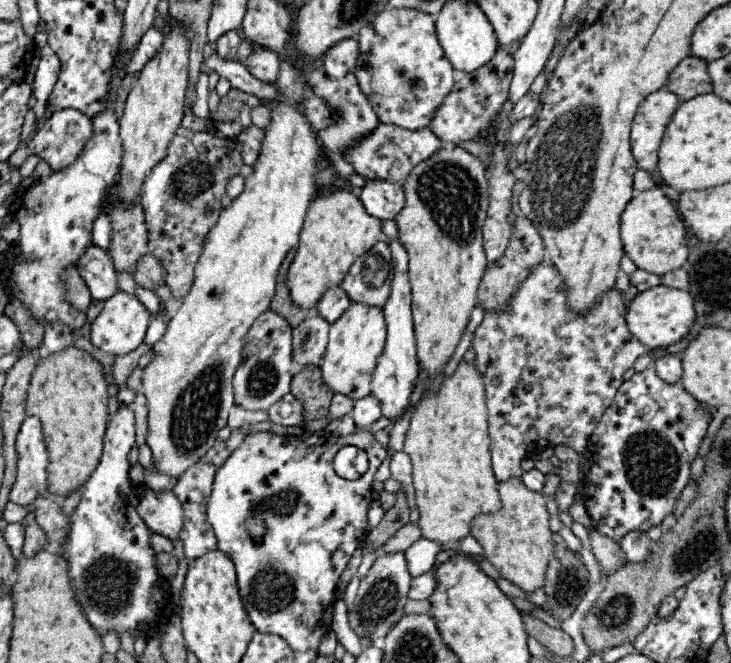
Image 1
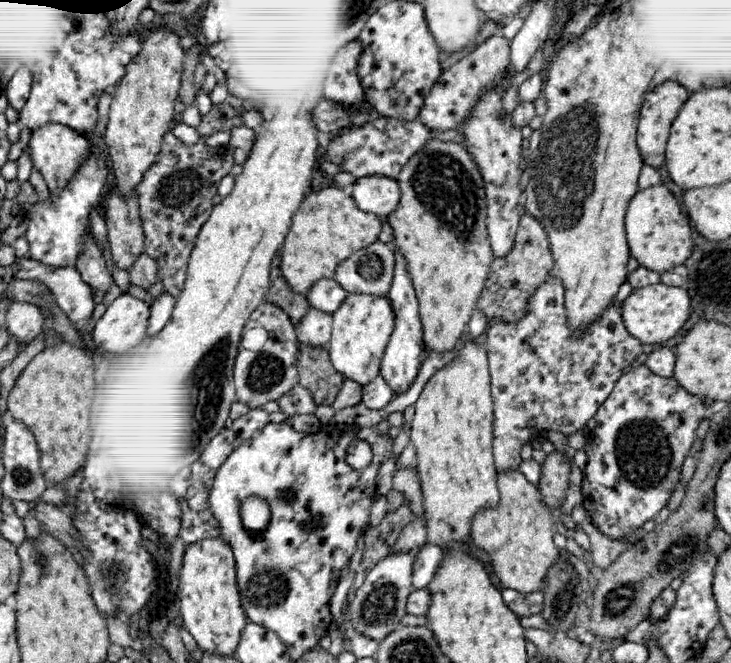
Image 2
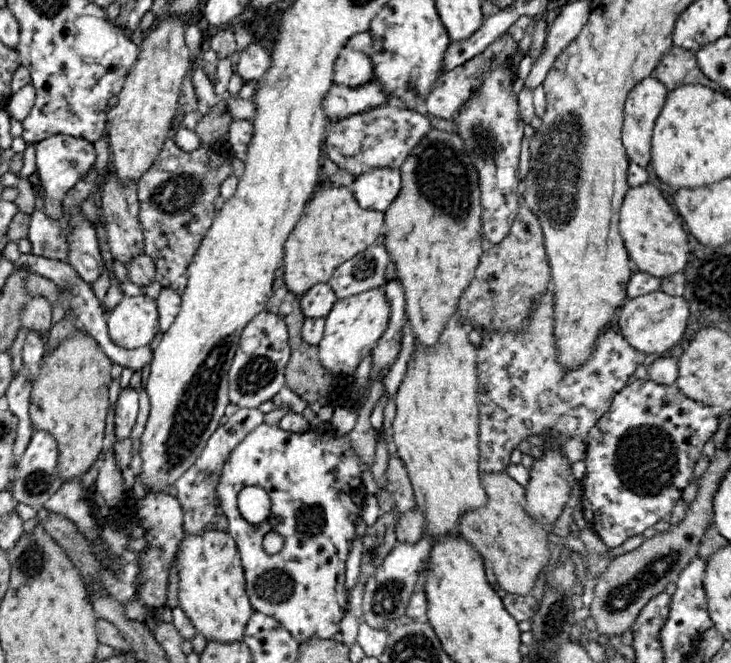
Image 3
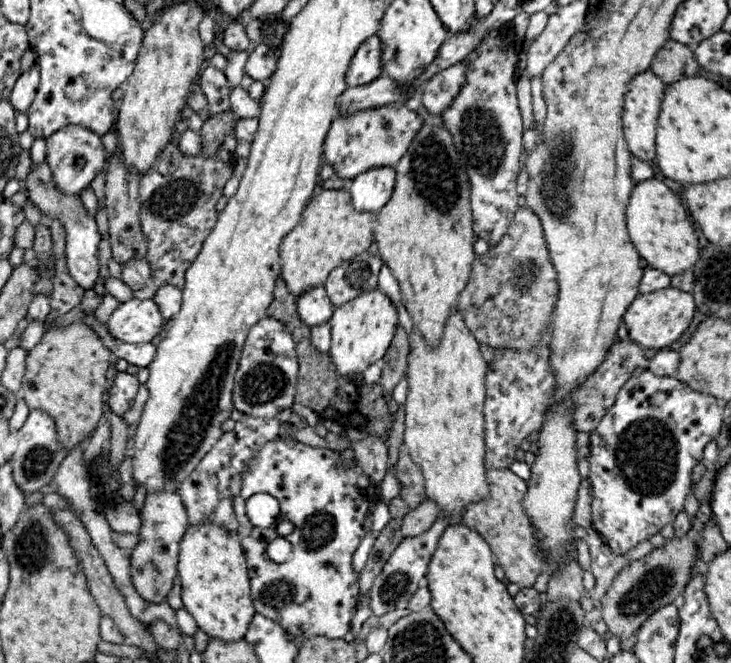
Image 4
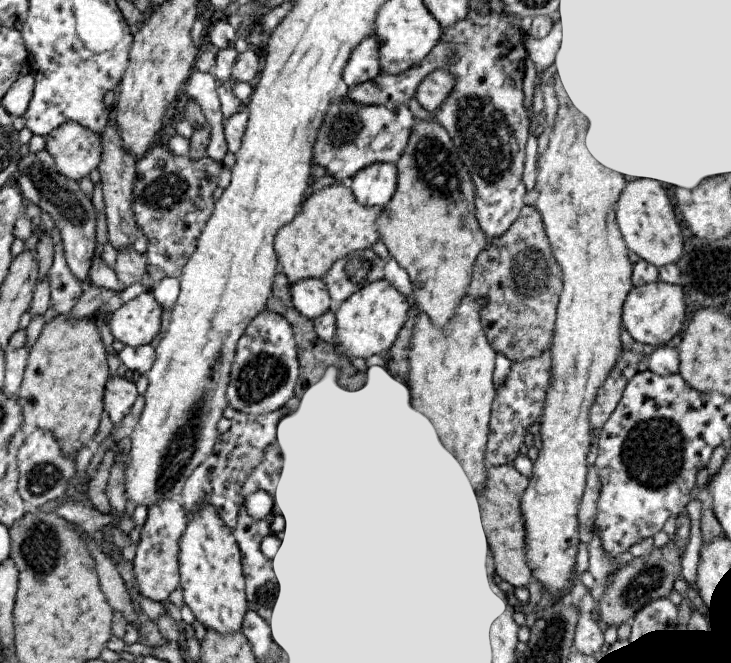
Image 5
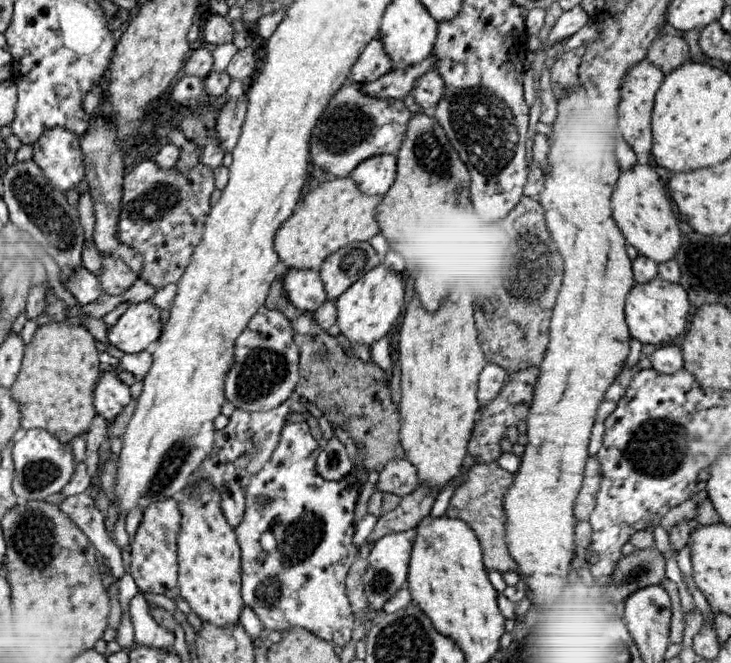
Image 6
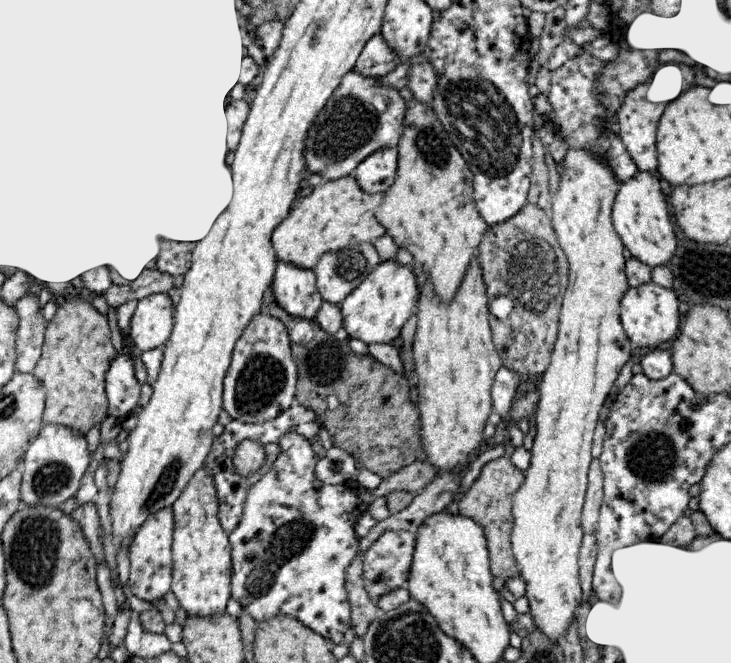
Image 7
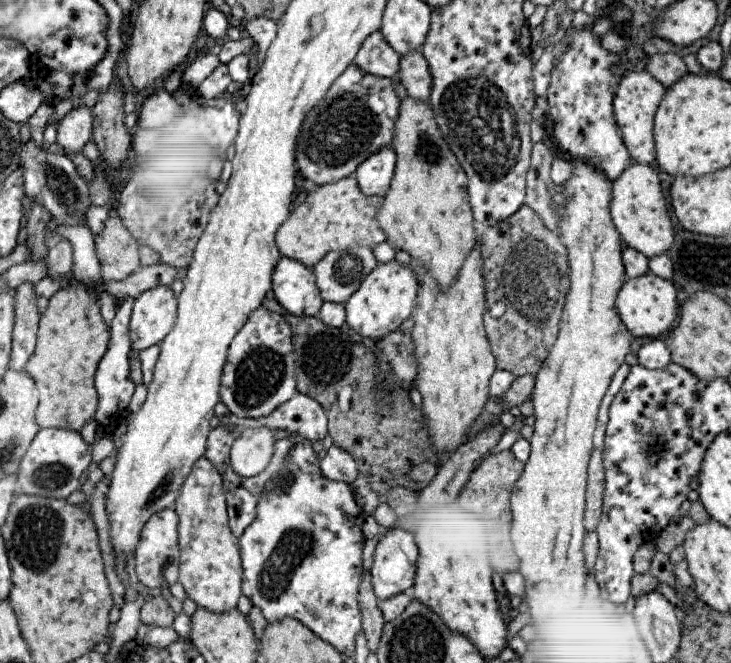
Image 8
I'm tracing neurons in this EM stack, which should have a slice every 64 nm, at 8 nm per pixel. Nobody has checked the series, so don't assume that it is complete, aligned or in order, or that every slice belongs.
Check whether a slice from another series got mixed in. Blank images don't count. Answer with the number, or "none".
none

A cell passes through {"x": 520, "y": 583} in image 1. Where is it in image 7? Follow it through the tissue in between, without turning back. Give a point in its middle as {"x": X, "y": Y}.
{"x": 488, "y": 501}

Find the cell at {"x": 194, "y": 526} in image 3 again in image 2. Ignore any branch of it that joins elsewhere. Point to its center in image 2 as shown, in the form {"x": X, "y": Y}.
{"x": 192, "y": 485}

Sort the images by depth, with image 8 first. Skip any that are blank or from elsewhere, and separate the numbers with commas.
8, 7, 6, 5, 4, 3, 2, 1

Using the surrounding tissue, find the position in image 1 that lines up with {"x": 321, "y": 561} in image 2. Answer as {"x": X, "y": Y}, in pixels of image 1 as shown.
{"x": 323, "y": 563}

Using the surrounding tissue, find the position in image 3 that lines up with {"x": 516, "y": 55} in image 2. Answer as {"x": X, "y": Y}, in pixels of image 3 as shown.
{"x": 518, "y": 52}

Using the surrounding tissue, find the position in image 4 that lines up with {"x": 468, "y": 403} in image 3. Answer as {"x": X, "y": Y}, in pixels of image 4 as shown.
{"x": 474, "y": 410}

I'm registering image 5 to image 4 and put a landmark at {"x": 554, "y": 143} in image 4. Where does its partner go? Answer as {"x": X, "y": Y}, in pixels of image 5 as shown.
{"x": 556, "y": 145}

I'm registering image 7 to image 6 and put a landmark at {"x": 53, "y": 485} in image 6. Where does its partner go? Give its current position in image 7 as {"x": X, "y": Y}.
{"x": 61, "y": 492}

